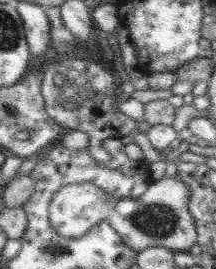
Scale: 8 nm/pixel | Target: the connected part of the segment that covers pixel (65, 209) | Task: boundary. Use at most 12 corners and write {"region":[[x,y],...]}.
{"region":[[177,176],[137,197],[61,187],[50,225],[79,238],[109,223],[138,253],[190,252],[192,192]]}

